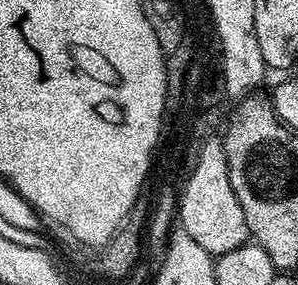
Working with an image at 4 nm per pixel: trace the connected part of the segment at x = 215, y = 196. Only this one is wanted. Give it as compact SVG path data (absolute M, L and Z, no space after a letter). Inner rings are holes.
M220 138L206 140L193 164L193 171L180 188L179 223L213 257L231 253L231 249L239 249L250 242L247 217L243 217L243 205L239 205L239 197L235 197L235 189L231 189L225 144Z

